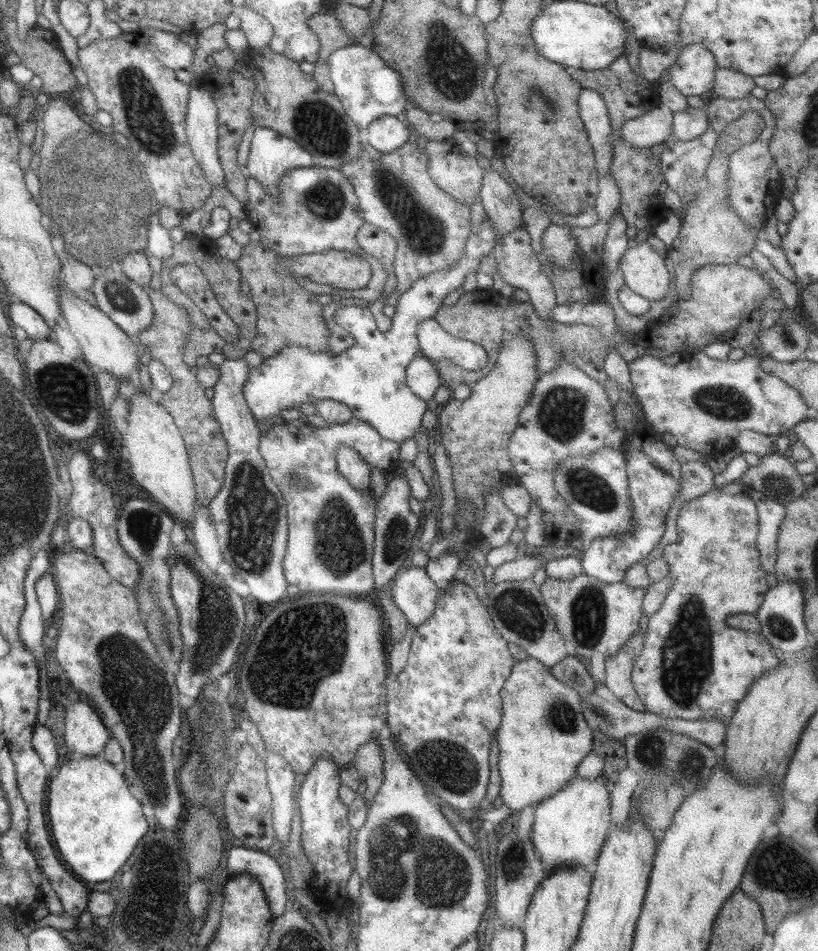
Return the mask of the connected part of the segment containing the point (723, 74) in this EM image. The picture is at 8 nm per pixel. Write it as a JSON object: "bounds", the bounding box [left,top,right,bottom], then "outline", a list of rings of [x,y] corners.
{"bounds":[712,67,755,100],"outline":[[[717,67],[714,72],[712,90],[718,97],[731,100],[749,95],[755,85],[750,76],[729,70],[729,68]]]}

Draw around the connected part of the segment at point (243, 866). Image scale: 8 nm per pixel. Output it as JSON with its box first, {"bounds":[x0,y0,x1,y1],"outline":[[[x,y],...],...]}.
{"bounds":[227,843,288,915],"outline":[[[235,843],[227,850],[227,874],[249,873],[259,881],[271,914],[281,915],[288,907],[285,876],[275,861],[275,851],[258,851]]]}

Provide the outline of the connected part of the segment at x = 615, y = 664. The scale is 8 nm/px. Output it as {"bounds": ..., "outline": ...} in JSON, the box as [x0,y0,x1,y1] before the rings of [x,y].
{"bounds":[604,628,645,712],"outline":[[[639,628],[639,631],[635,631],[621,645],[615,655],[604,660],[606,675],[604,686],[614,694],[619,702],[639,712],[643,712],[645,709],[641,700],[636,696],[630,675],[633,661],[639,656],[643,648],[644,633]]]}

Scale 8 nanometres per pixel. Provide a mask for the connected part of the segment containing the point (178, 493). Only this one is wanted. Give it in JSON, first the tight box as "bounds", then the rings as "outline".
{"bounds":[121,391,196,527],"outline":[[[137,391],[139,393],[131,395],[126,402],[127,417],[121,424],[121,446],[128,459],[129,470],[133,480],[147,491],[150,500],[163,505],[175,521],[190,527],[195,515],[196,492],[182,436],[165,407],[157,399],[151,400],[145,391]]]}

